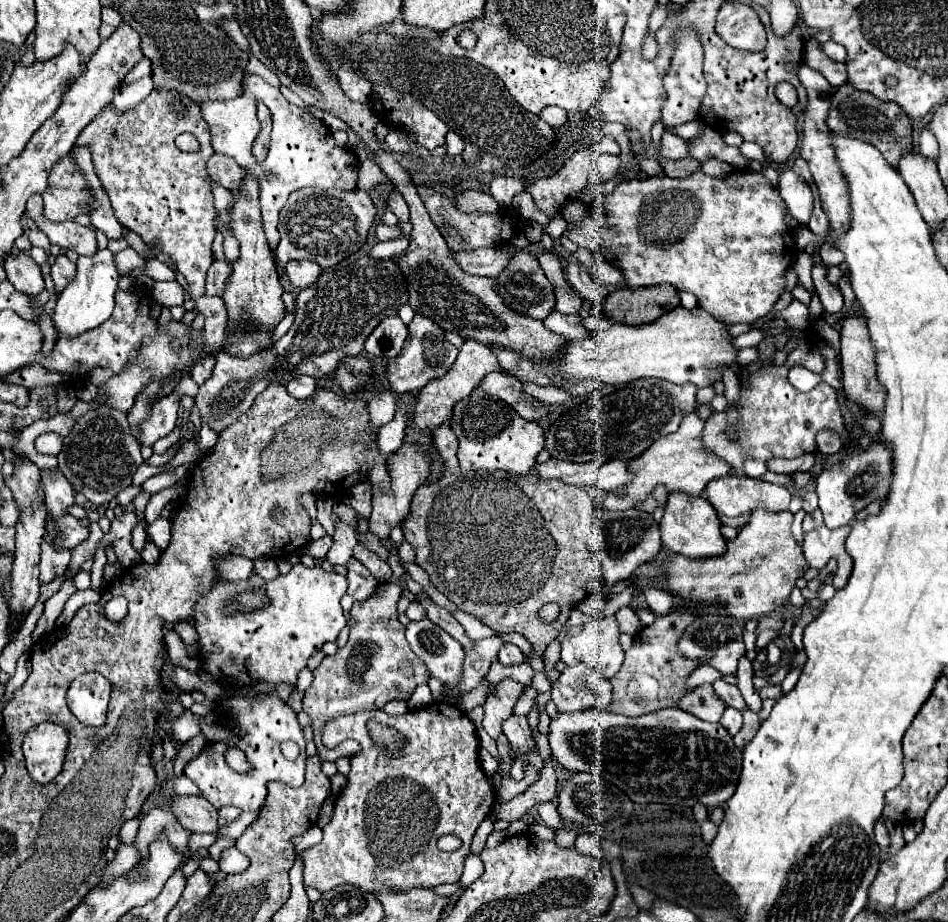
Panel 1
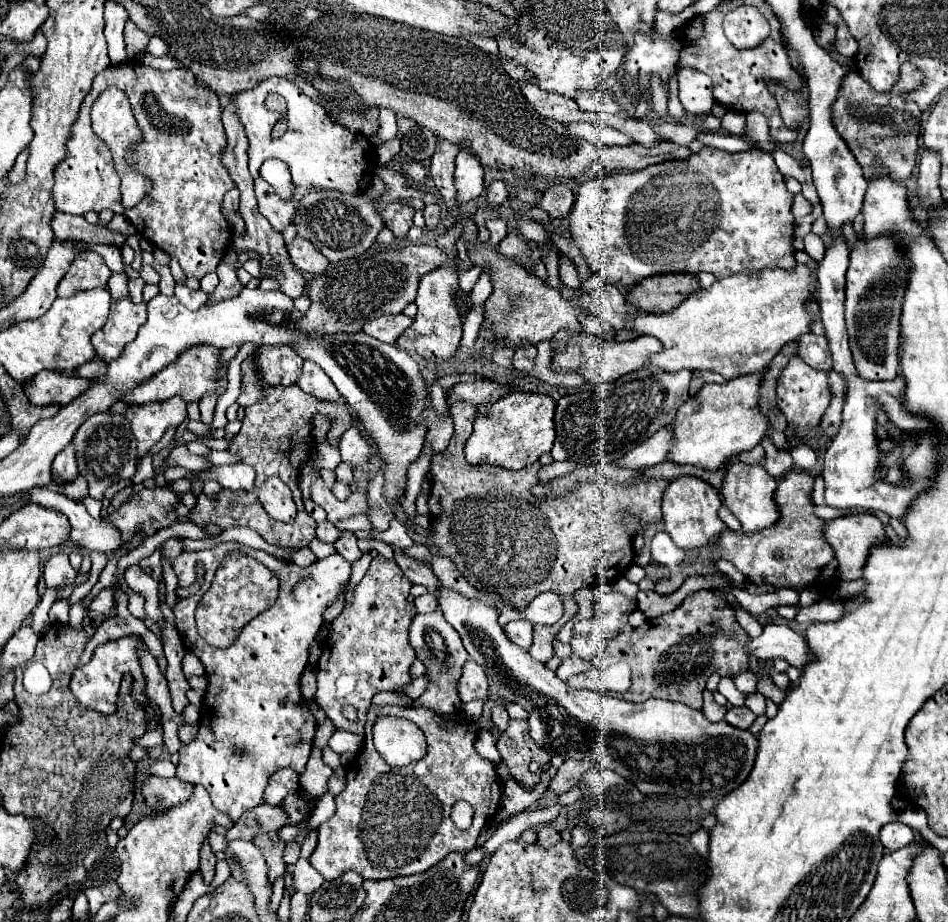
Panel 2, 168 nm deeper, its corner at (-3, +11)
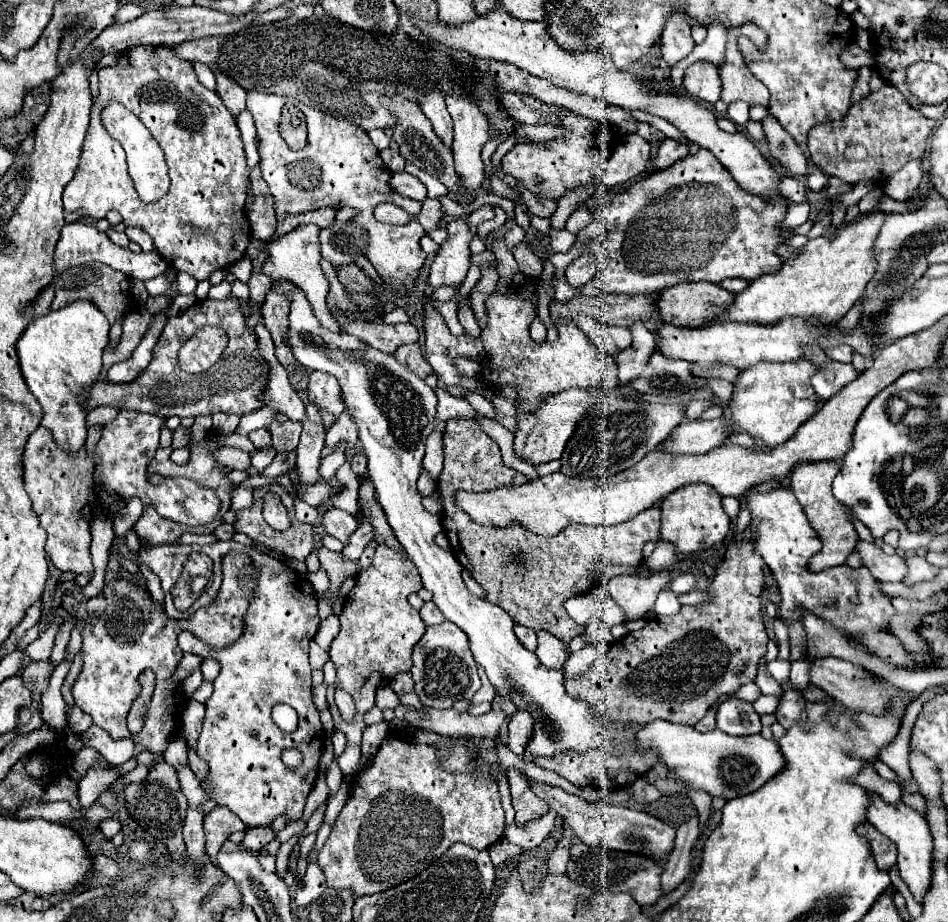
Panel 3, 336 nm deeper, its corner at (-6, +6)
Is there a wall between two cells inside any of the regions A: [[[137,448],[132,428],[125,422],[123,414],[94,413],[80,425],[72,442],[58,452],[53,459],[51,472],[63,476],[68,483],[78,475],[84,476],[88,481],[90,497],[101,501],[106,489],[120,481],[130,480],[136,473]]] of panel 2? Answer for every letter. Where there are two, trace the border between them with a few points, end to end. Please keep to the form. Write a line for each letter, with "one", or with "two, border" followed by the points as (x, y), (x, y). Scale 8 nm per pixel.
A: two, border (73, 441), (76, 458), (79, 474)

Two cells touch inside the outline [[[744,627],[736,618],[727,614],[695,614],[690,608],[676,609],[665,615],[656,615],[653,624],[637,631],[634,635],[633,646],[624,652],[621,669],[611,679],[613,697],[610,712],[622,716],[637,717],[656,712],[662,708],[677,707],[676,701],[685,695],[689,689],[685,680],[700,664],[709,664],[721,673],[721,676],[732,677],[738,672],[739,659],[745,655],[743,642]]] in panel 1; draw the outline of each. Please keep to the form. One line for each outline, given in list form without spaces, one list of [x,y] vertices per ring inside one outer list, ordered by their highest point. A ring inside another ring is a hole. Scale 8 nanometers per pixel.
[[[674,608],[668,614],[656,615],[653,624],[636,632],[633,646],[624,652],[621,669],[610,681],[613,687],[610,712],[637,717],[662,708],[677,707],[678,698],[689,691],[684,681],[700,666],[699,661],[684,657],[677,647],[682,631],[696,615],[690,608]]]
[[[698,614],[678,638],[678,651],[692,661],[709,664],[718,670],[721,676],[732,677],[738,672],[739,659],[746,653],[743,631],[744,627],[741,622],[727,614]]]

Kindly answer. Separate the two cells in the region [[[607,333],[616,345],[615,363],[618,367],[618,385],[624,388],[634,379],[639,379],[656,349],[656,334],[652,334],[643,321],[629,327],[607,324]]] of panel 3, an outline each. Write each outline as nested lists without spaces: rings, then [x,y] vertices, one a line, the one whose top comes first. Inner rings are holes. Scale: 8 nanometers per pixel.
[[[643,321],[632,323],[629,327],[632,341],[629,348],[615,353],[615,363],[618,367],[618,385],[624,388],[634,379],[639,379],[644,368],[656,349],[656,334],[652,334]]]
[[[607,324],[606,328],[608,335],[610,335],[611,339],[613,339],[614,344],[616,345],[617,352],[629,348],[632,341],[632,336],[628,327],[624,328]]]

